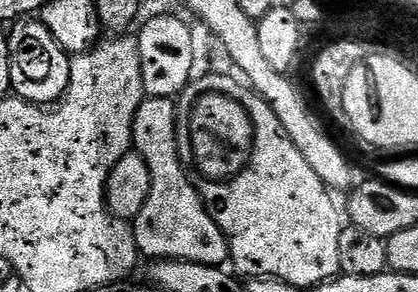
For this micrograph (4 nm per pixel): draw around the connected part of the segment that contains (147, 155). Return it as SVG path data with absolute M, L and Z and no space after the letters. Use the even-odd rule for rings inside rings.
M143 97L134 117L133 149L148 164L152 188L144 208L133 219L132 229L139 251L150 260L180 258L205 266L222 266L230 258L230 243L192 184L178 155L178 115L173 98Z

